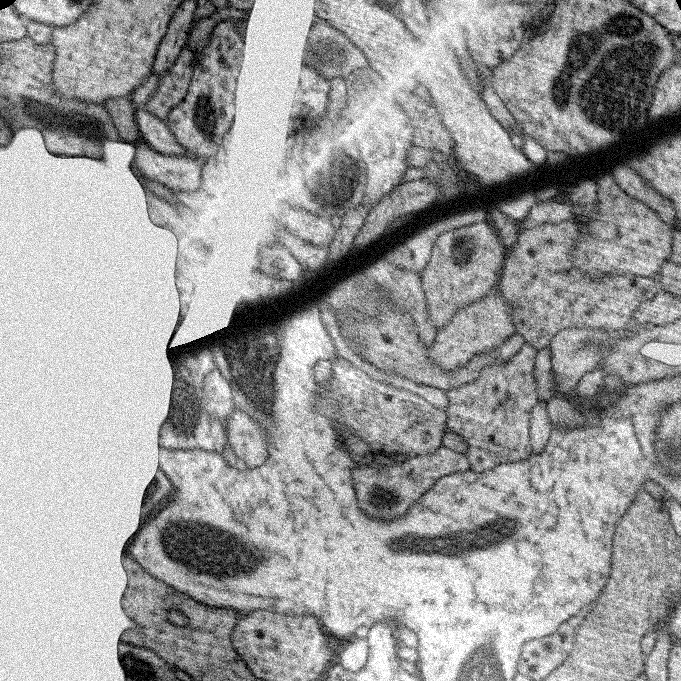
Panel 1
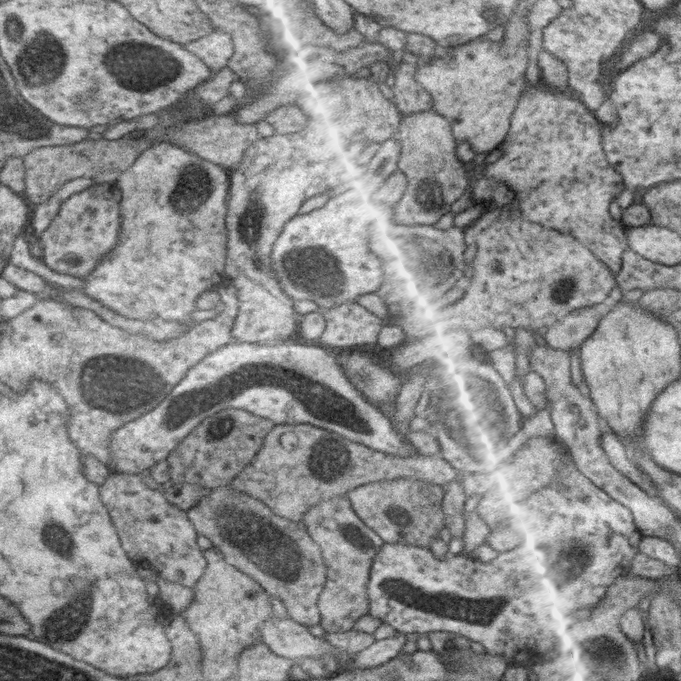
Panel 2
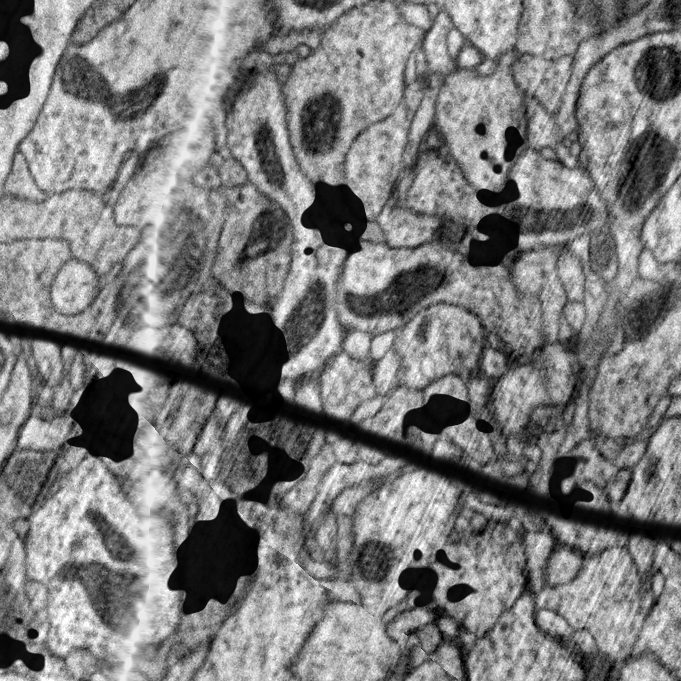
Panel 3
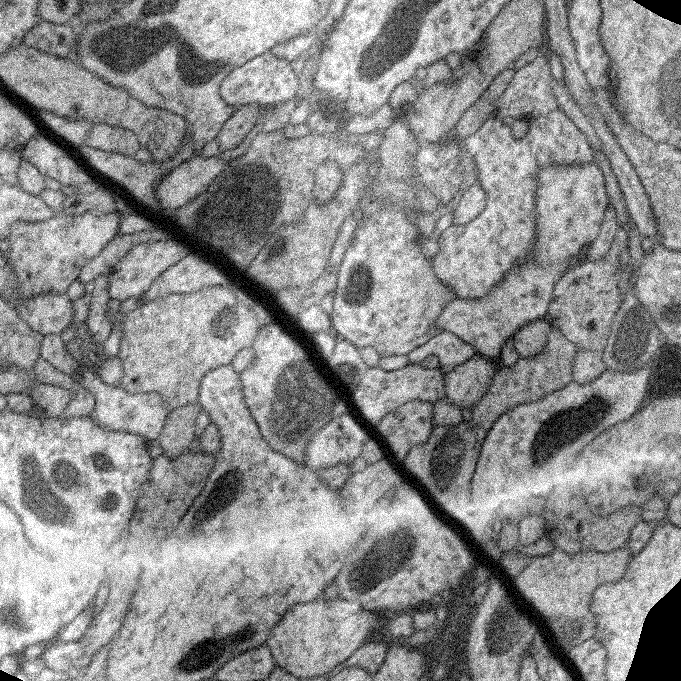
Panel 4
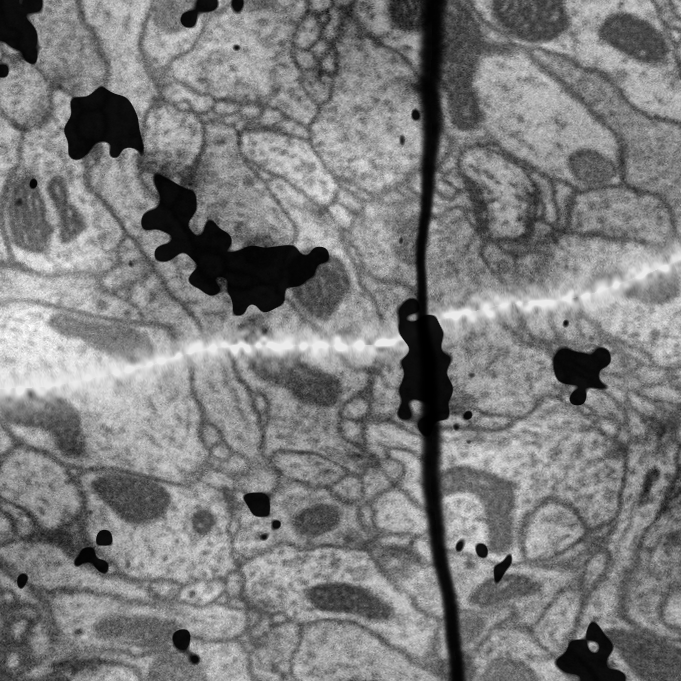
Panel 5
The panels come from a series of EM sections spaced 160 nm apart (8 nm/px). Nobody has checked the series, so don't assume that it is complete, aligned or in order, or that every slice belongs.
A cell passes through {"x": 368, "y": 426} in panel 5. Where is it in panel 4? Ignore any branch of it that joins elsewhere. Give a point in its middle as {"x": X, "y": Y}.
{"x": 569, "y": 205}

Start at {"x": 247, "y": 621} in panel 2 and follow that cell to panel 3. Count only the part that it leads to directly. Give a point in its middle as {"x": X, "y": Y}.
{"x": 89, "y": 225}

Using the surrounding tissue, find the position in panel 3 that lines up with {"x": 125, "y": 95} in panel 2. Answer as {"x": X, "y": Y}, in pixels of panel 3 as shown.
{"x": 609, "y": 161}

